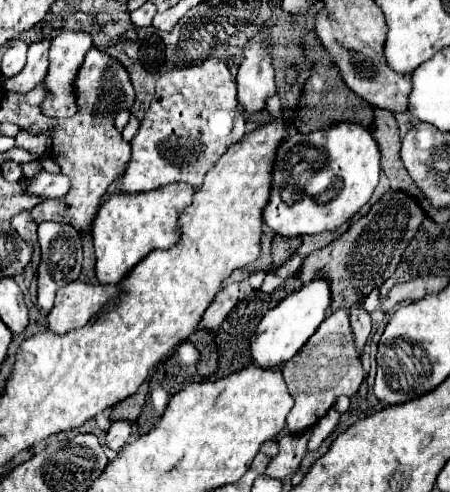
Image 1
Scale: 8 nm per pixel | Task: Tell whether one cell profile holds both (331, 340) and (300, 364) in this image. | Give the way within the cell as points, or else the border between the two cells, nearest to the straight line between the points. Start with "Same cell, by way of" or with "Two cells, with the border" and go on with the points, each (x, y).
Same cell, by way of (315, 354)

